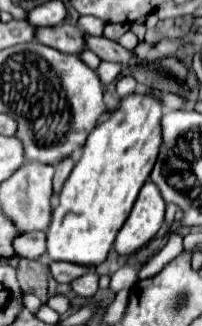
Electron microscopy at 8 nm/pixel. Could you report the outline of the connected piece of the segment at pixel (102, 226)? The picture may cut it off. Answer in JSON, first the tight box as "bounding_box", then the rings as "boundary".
{"bounding_box":[46,94,162,266],"boundary":[[[130,94],[88,136],[82,154],[58,194],[46,246],[50,260],[98,266],[126,222],[162,146],[162,102],[154,94]]]}

